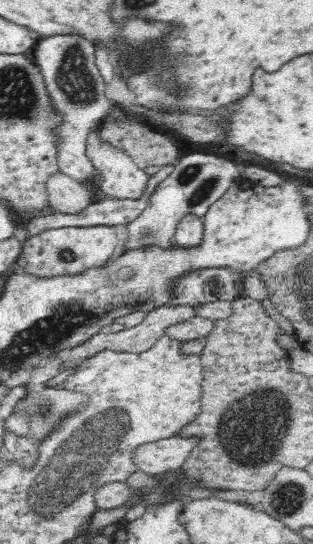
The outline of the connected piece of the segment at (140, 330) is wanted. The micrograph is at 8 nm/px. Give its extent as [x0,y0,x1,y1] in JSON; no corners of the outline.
[62,304,198,369]

